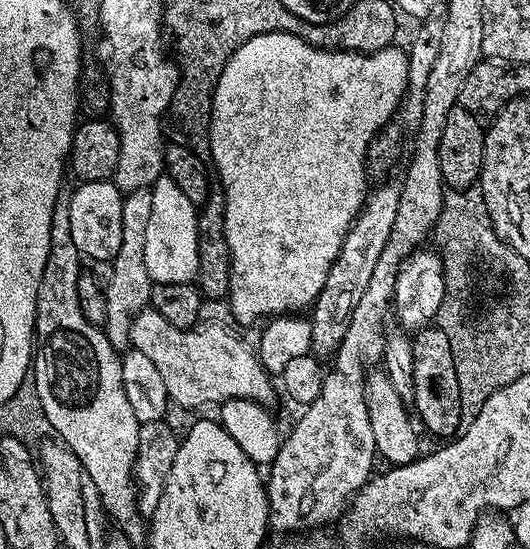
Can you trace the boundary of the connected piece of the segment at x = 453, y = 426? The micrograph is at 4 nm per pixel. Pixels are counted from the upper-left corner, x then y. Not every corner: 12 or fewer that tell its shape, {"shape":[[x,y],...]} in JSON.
{"shape":[[436,324],[411,338],[412,409],[437,440],[462,429],[459,372]]}

